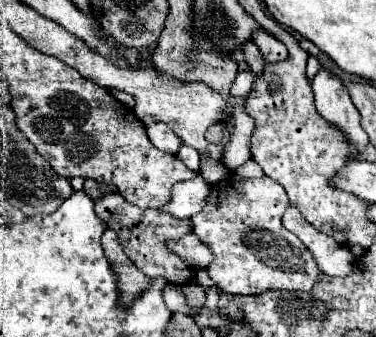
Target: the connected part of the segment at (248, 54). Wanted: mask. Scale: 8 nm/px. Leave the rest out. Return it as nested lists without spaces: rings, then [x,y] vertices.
[[[250,41],[250,43],[246,43],[246,45],[242,47],[242,53],[244,53],[244,59],[246,59],[250,71],[252,71],[256,77],[260,77],[264,65],[266,65],[266,61],[262,59],[262,53],[258,51],[258,47]]]

